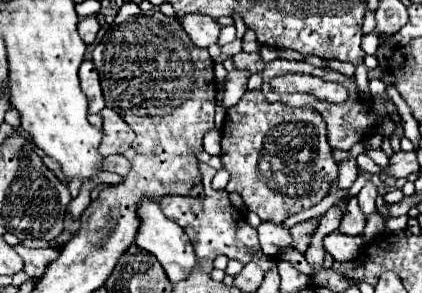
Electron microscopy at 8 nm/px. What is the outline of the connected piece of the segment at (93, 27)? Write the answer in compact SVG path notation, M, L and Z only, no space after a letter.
M88 16L88 18L82 18L78 22L78 32L80 32L80 38L86 42L86 44L92 44L96 34L100 30L100 24L96 20L96 16Z

